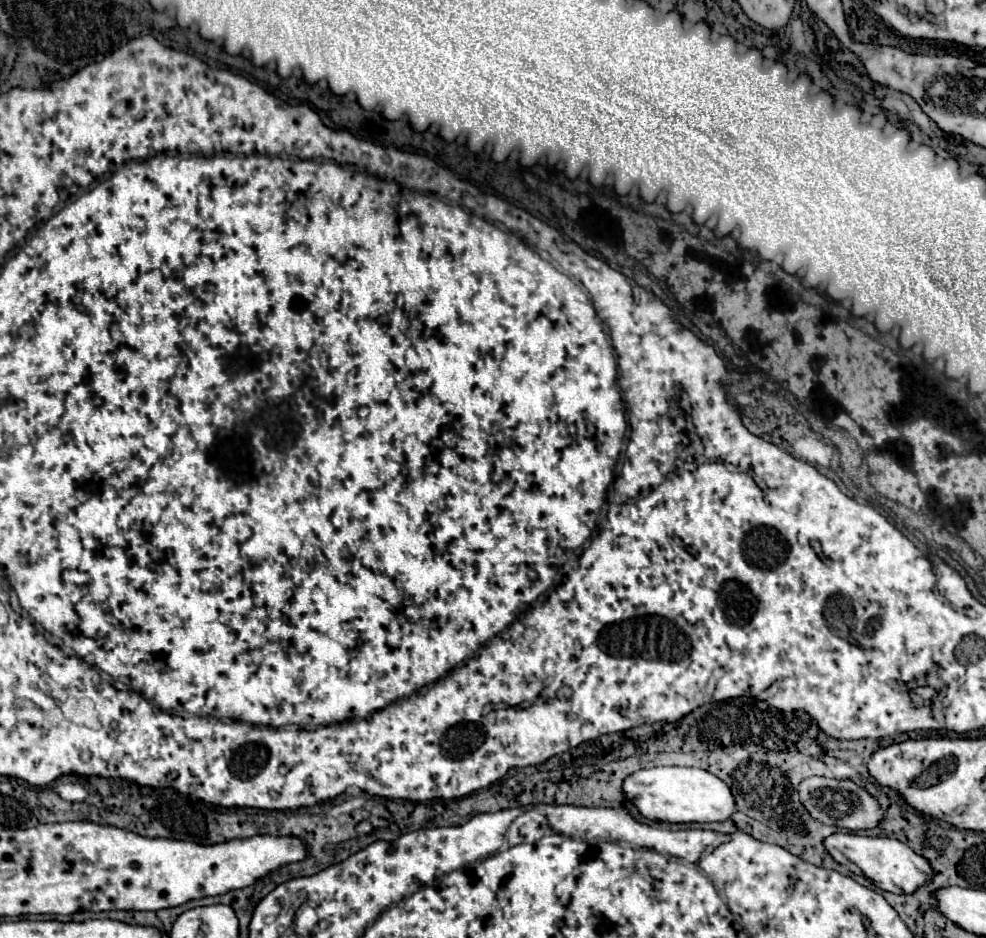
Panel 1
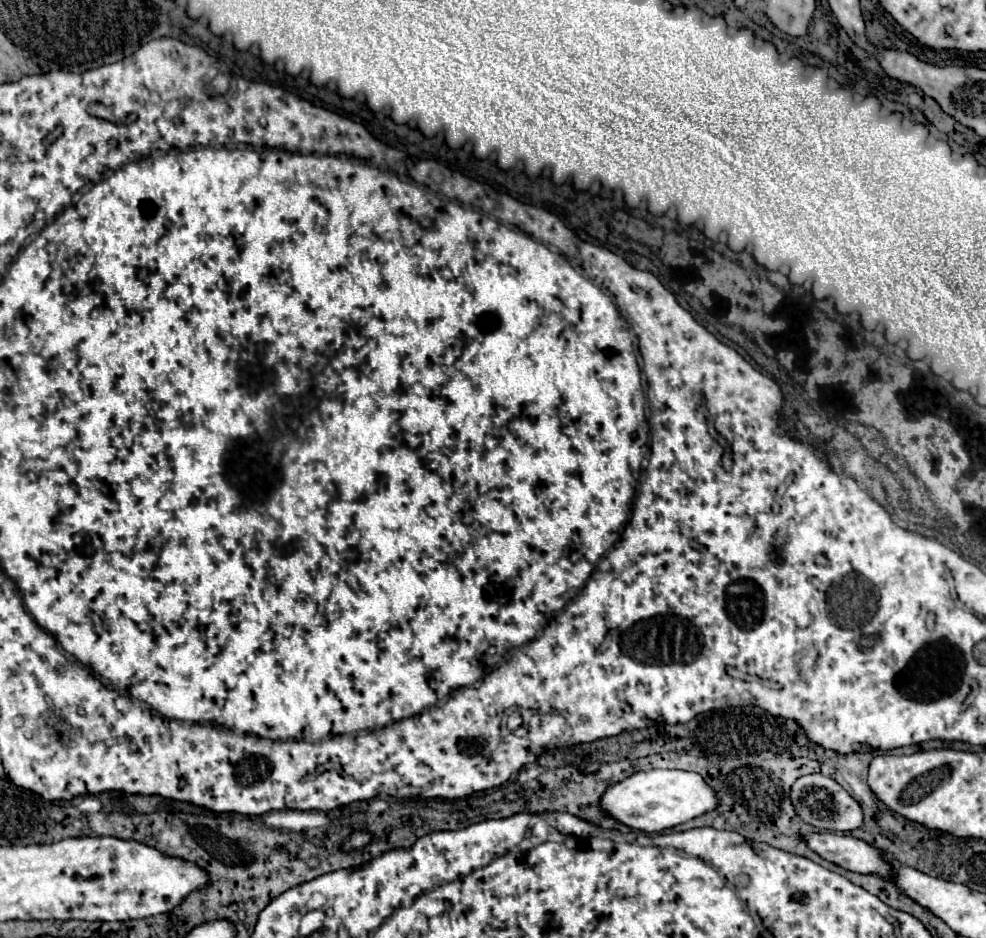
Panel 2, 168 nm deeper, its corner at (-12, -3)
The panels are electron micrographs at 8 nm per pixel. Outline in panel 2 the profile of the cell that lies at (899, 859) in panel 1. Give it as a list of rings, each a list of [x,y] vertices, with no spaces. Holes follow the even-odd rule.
[[[812,832],[804,834],[804,842],[808,842],[808,848],[814,850],[820,858],[834,862],[846,870],[878,874],[882,878],[890,876],[890,860],[864,840],[834,832]]]

